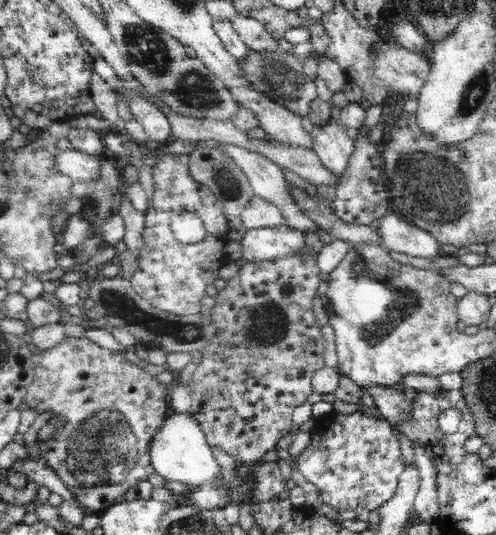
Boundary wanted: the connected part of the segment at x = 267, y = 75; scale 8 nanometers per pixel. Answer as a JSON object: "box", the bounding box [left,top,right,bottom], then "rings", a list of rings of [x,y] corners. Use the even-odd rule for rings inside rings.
{"box":[238,50,317,118],"rings":[[[251,50],[247,58],[240,58],[238,60],[239,66],[242,68],[244,75],[249,79],[250,86],[254,90],[264,94],[272,102],[286,107],[300,118],[308,115],[310,104],[317,98],[317,88],[314,80],[304,72],[303,61],[298,59],[298,56],[284,50],[279,52]]]}

